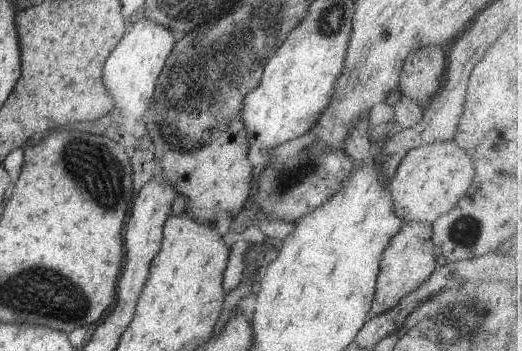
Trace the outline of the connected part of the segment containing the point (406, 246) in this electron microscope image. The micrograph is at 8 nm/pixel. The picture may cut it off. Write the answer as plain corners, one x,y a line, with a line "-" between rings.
410,221
404,223
387,244
380,261
380,272
377,276
375,295
369,312
370,318
394,308
436,270
436,261
440,258
437,256
431,239
432,229
428,223

